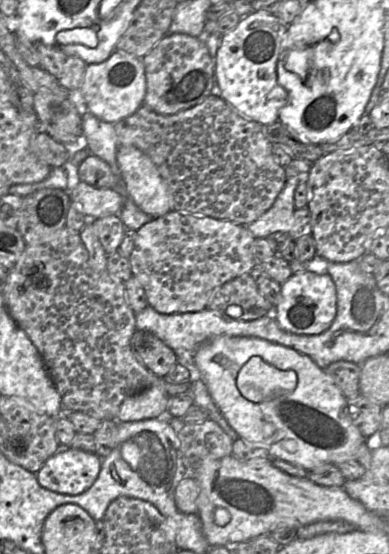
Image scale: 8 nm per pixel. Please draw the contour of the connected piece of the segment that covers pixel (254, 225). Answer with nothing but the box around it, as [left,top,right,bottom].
[247,176,300,238]

